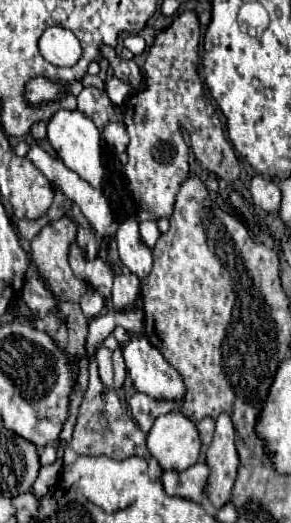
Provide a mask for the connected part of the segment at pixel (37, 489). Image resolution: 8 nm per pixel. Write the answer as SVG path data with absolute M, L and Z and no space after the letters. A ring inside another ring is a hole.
M58 460L58 462L54 462L54 464L50 464L50 466L42 466L40 468L40 474L38 474L38 478L36 478L36 482L34 482L34 486L32 486L32 494L34 496L46 496L50 490L52 490L52 486L56 484L56 480L60 478L60 472L62 472L62 462Z

